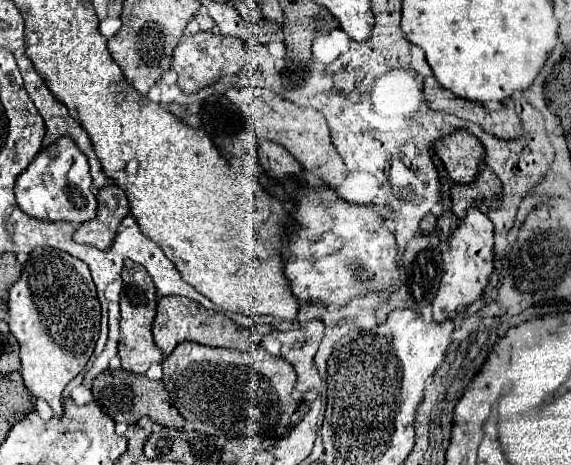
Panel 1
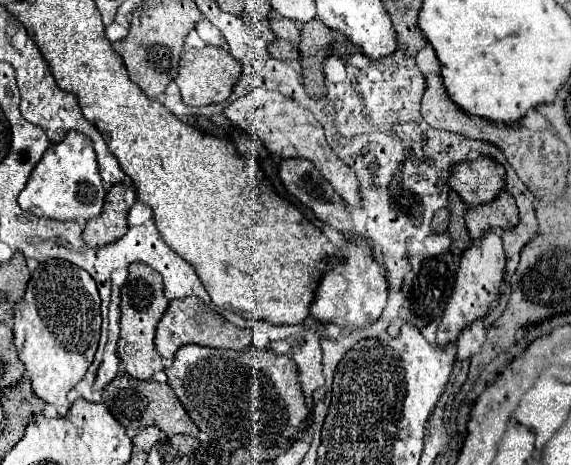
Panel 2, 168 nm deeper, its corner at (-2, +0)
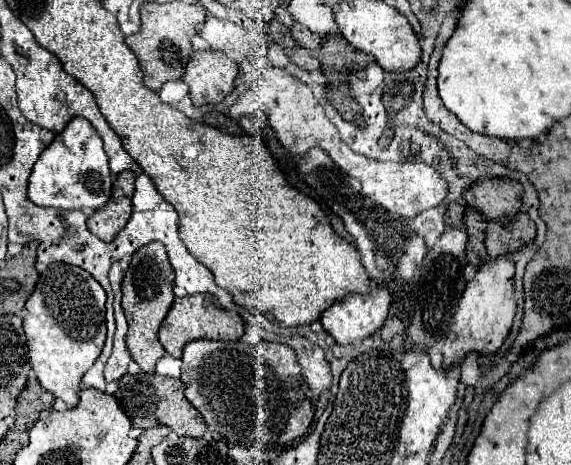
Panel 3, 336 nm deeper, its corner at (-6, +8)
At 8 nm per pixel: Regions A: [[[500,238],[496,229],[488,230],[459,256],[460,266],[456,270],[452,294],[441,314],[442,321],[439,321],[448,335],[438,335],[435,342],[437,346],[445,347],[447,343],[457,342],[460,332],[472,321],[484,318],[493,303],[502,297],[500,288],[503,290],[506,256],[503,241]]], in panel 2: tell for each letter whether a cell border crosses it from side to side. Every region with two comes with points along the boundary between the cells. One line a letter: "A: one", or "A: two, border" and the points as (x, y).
A: one

